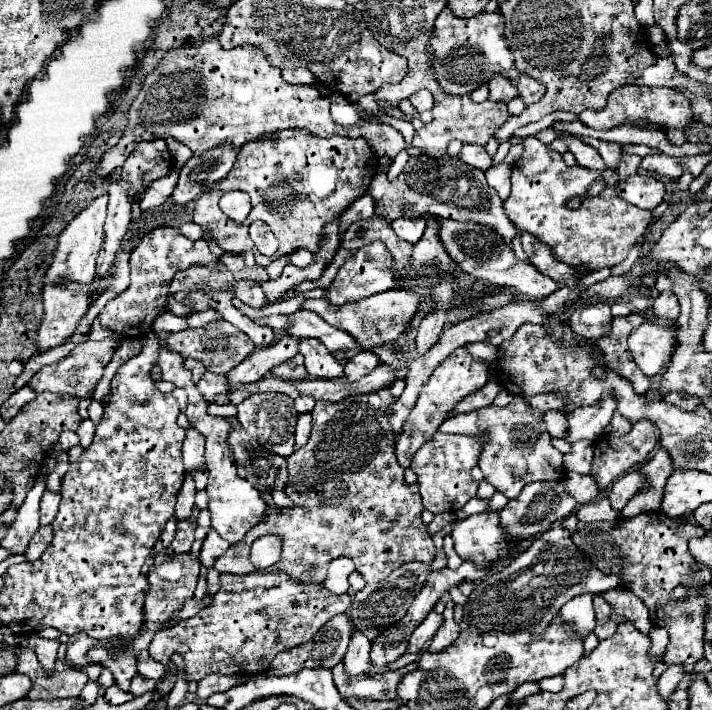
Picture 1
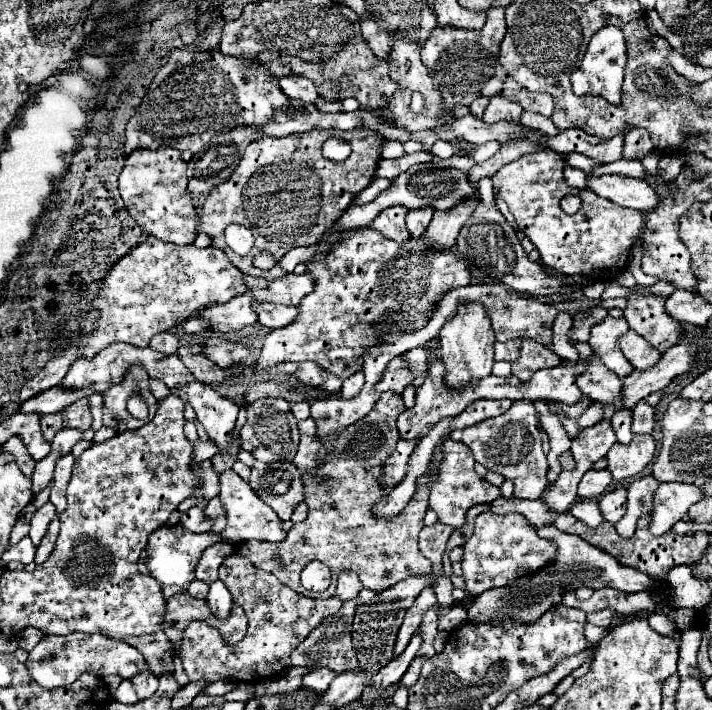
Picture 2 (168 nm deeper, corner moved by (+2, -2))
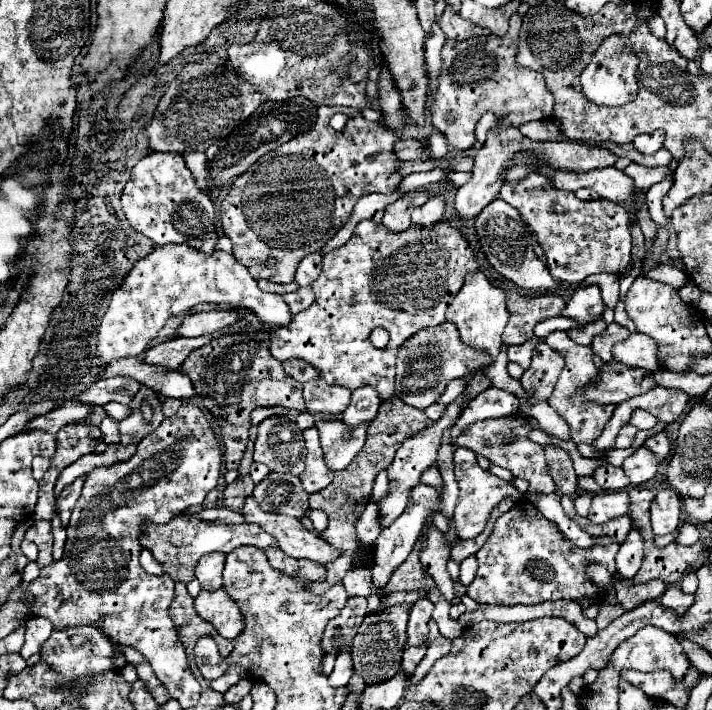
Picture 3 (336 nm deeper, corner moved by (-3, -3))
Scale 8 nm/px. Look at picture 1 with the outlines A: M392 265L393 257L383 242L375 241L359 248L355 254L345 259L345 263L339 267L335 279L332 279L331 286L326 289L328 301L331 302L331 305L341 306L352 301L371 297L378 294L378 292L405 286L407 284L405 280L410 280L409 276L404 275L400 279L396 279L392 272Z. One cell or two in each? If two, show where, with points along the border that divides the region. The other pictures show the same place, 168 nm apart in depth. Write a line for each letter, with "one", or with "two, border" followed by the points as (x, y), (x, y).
A: one

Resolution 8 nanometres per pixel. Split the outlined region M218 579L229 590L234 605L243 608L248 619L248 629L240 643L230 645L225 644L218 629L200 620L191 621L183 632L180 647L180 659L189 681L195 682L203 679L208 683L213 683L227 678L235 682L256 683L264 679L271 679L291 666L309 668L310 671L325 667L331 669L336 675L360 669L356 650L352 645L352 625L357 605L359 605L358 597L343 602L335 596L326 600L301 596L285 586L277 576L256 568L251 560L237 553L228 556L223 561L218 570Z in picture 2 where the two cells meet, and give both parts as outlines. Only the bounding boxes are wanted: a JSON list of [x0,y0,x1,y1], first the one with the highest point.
[[180,553,344,683],[291,597,360,675]]

